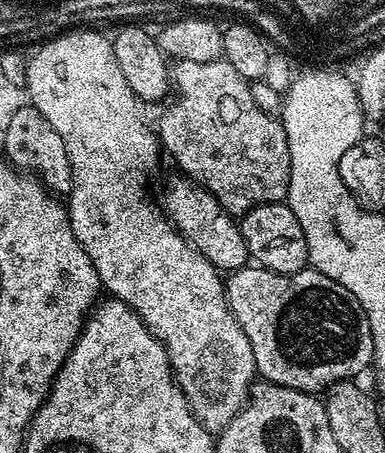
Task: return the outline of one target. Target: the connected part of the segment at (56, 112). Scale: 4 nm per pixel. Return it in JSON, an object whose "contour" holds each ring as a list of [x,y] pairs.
{"contour":[[[84,27],[79,31],[64,31],[59,35],[53,36],[47,43],[41,44],[36,54],[26,61],[24,70],[24,85],[26,86],[26,97],[39,113],[44,116],[46,123],[62,135],[62,143],[66,143],[66,155],[70,159],[72,168],[72,192],[67,194],[66,208],[68,211],[68,221],[72,224],[74,235],[78,243],[90,255],[90,263],[94,263],[94,271],[98,271],[98,279],[105,290],[108,289],[115,300],[126,303],[140,316],[140,322],[152,332],[164,344],[164,350],[168,353],[168,364],[172,366],[172,375],[176,379],[176,384],[183,391],[188,406],[191,407],[192,413],[200,420],[200,425],[207,429],[213,435],[220,434],[231,421],[237,417],[243,409],[250,396],[250,390],[253,388],[254,380],[257,376],[256,360],[254,351],[250,347],[250,339],[246,339],[246,331],[238,323],[238,319],[232,314],[232,308],[228,306],[228,295],[226,292],[225,282],[222,280],[221,270],[216,269],[210,262],[198,252],[194,246],[189,243],[176,229],[176,226],[168,220],[162,212],[161,206],[156,205],[148,198],[148,176],[156,169],[156,164],[162,158],[162,146],[158,140],[157,134],[152,133],[144,126],[144,121],[140,118],[140,113],[136,110],[138,100],[132,93],[130,87],[126,85],[125,76],[122,75],[121,68],[118,67],[118,61],[115,59],[115,53],[112,50],[112,41],[107,37],[104,38],[100,33],[91,33],[91,28]]]}

